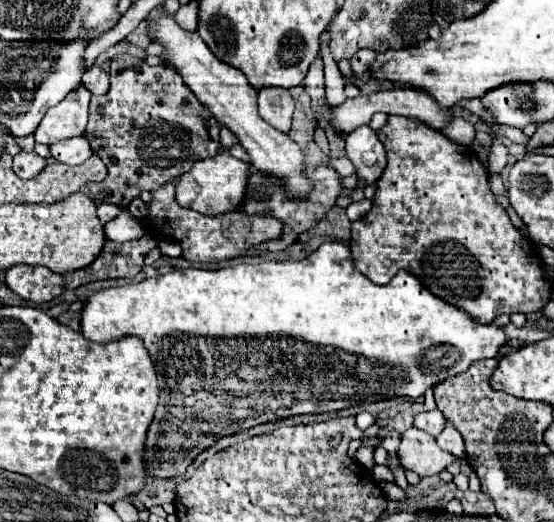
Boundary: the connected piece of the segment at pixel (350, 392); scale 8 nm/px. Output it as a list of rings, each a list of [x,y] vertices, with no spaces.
[[[331,241],[323,243],[317,251],[313,251],[309,257],[301,261],[287,261],[287,263],[277,263],[277,261],[265,261],[259,265],[235,265],[227,269],[217,269],[217,271],[203,271],[203,269],[183,269],[183,271],[173,271],[167,275],[151,277],[135,285],[123,285],[123,287],[113,287],[99,291],[89,297],[81,311],[81,333],[85,339],[93,343],[111,343],[119,341],[125,335],[133,335],[143,339],[149,357],[157,369],[157,381],[159,381],[159,391],[161,399],[153,417],[153,425],[147,431],[147,441],[145,441],[145,451],[143,451],[143,465],[147,469],[147,477],[155,479],[171,479],[177,475],[185,475],[187,467],[193,463],[193,459],[213,447],[221,437],[245,431],[249,427],[261,425],[261,423],[273,423],[279,419],[295,417],[295,415],[313,415],[313,413],[331,413],[331,411],[341,411],[349,409],[355,405],[363,403],[375,403],[391,397],[411,397],[419,399],[425,395],[427,389],[435,387],[439,381],[445,381],[445,377],[459,375],[469,369],[471,363],[487,357],[497,357],[499,347],[507,343],[507,335],[503,327],[497,327],[495,323],[475,323],[473,317],[469,317],[463,309],[445,303],[439,297],[433,297],[429,289],[425,289],[419,279],[407,271],[399,271],[391,283],[387,285],[375,285],[371,283],[365,275],[361,275],[351,259],[351,251],[347,245]]]

